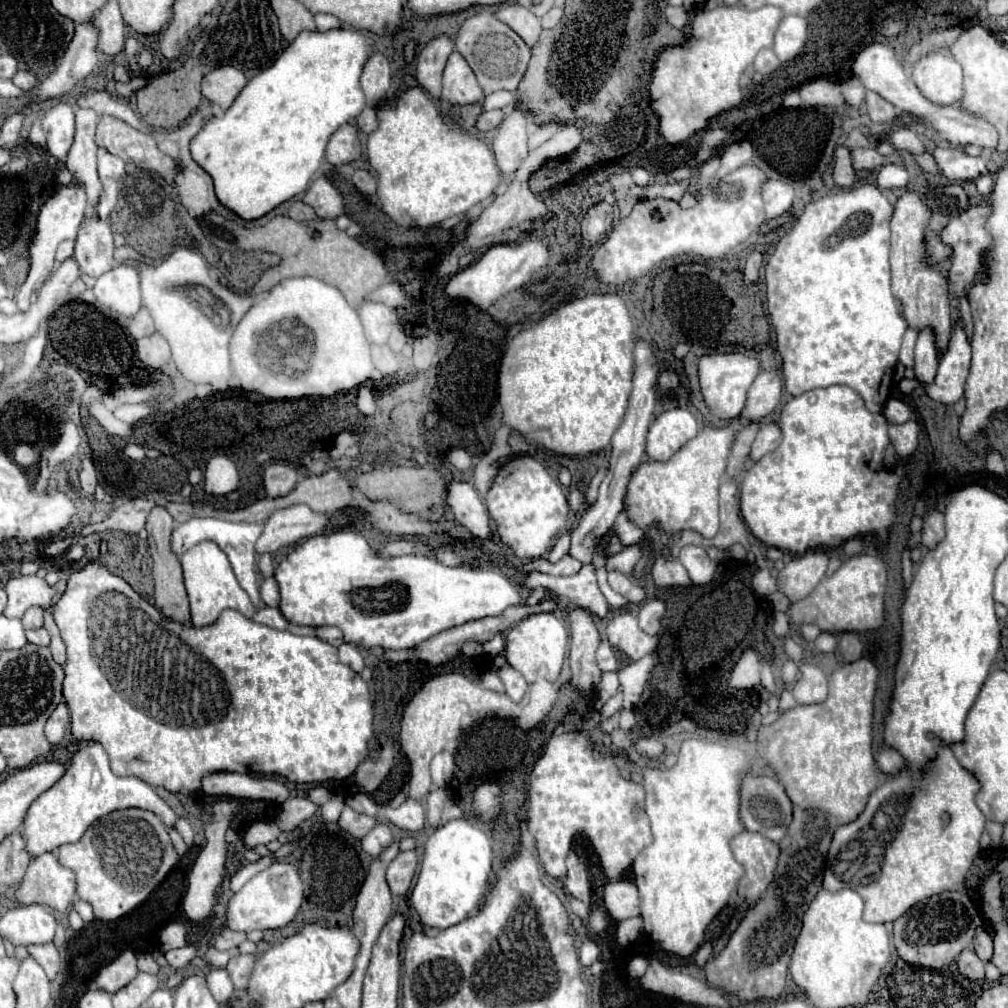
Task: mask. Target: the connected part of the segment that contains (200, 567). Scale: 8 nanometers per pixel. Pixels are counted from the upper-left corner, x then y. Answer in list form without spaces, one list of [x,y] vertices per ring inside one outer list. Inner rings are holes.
[[[205,541],[205,543],[199,543],[193,549],[189,549],[185,555],[181,555],[181,567],[183,567],[183,577],[185,577],[185,589],[189,595],[193,627],[213,625],[217,621],[217,617],[221,615],[221,611],[225,611],[225,609],[235,609],[235,611],[243,613],[245,617],[253,617],[255,607],[253,607],[249,595],[237,583],[233,569],[229,565],[229,559],[215,543]]]

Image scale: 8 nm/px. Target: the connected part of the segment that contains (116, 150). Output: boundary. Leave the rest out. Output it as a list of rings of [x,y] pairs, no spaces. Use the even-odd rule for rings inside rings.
[[[103,115],[97,125],[97,145],[117,157],[127,157],[135,161],[135,165],[141,165],[143,169],[159,173],[169,185],[175,185],[175,159],[161,153],[153,137],[133,129],[125,121]]]

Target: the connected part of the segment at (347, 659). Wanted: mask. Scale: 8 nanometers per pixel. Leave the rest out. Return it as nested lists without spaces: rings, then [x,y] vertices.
[[[341,643],[339,645],[339,659],[345,665],[349,665],[353,671],[357,671],[357,673],[365,667],[365,661],[363,661],[359,649],[355,645],[349,645],[349,643]]]

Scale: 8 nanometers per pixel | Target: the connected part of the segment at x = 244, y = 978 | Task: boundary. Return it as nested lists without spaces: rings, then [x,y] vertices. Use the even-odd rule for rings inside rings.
[[[235,955],[229,959],[227,971],[233,979],[235,989],[245,989],[249,985],[249,977],[255,967],[255,961],[257,961],[257,955]]]

